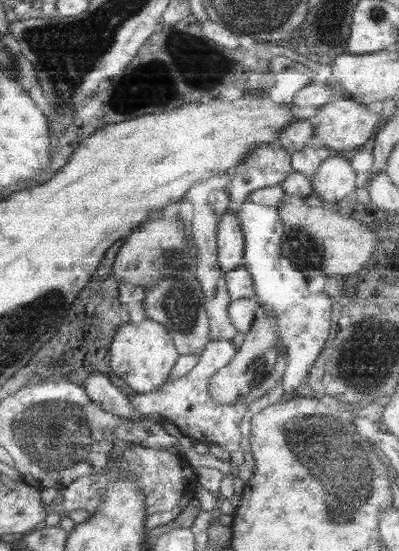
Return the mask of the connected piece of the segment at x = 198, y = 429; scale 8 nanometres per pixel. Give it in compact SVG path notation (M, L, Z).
M212 339L201 355L200 364L191 373L166 383L162 389L153 393L130 395L132 404L145 418L162 418L175 424L183 435L190 437L194 442L212 443L226 449L228 453L239 451L243 441L241 425L249 411L249 404L219 403L210 388L214 375L224 370L236 355L235 343L226 339Z

